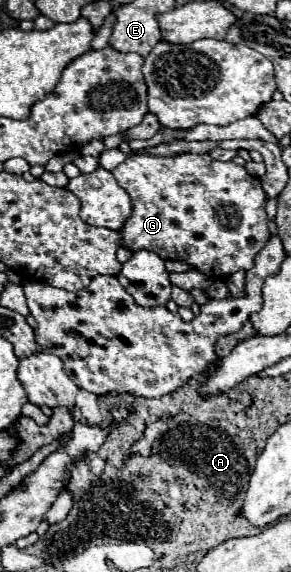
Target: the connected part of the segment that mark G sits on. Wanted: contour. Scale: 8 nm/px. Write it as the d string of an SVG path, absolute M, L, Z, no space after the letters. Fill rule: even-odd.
M179 154L171 158L129 156L113 170L113 176L133 202L133 212L119 230L121 246L131 252L149 250L163 260L183 260L211 280L225 280L237 270L251 270L257 252L271 236L265 214L267 194L261 188L261 180L233 162L211 160L209 154Z

